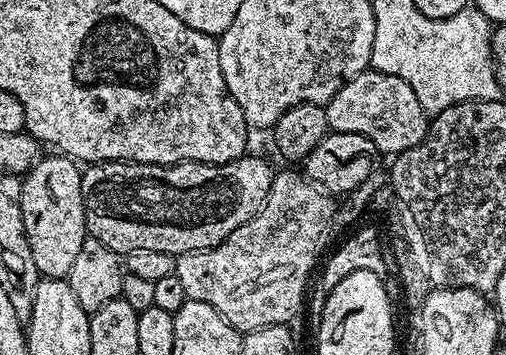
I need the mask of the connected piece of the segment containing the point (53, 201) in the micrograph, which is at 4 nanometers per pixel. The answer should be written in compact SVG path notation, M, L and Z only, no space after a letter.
M64 155L52 156L42 156L24 174L21 182L23 227L38 274L45 279L65 279L68 278L87 236L85 204L81 190L83 173L73 158Z

